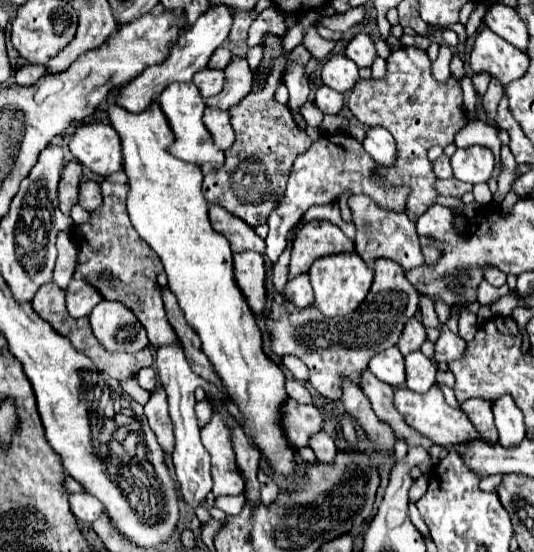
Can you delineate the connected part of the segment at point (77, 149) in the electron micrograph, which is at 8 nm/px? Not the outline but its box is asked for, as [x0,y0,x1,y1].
[69,123,123,177]

